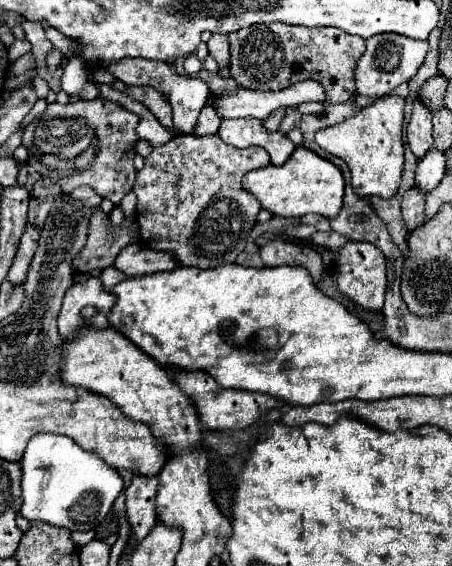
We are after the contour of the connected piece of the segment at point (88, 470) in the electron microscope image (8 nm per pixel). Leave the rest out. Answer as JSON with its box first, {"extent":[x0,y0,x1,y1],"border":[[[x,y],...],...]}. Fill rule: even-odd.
{"extent":[22,434,124,530],"border":[[[36,434],[30,438],[22,466],[22,510],[26,520],[42,520],[68,530],[96,528],[124,488],[122,478],[96,454],[82,450],[68,436]]]}

